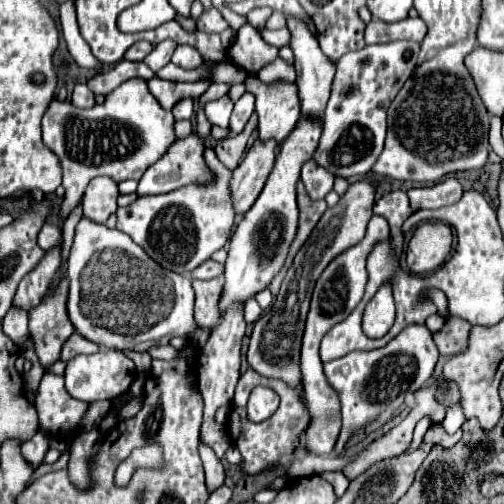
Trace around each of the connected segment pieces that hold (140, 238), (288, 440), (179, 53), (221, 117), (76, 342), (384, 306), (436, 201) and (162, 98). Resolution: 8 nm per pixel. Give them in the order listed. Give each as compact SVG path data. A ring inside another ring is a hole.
M212 148L204 150L204 160L214 174L212 182L188 184L186 188L158 196L140 196L136 202L126 208L118 208L116 212L116 228L140 244L150 258L160 260L160 264L170 272L190 274L206 262L212 252L224 248L234 226L234 208L228 192L230 170L220 164Z
M248 368L240 380L238 380L238 386L236 386L236 394L234 394L234 400L230 404L230 416L228 416L228 432L230 432L230 438L234 440L234 446L240 450L242 454L242 464L240 464L240 470L244 474L258 474L262 472L264 468L268 468L270 464L276 464L280 460L282 454L290 454L292 448L294 448L294 440L298 438L298 434L308 426L308 410L306 406L302 404L302 400L298 400L300 396L300 388L290 388L288 384L284 384L282 380L272 380L272 378L264 378L260 376L258 372L254 372L252 368ZM254 386L268 386L272 388L278 396L280 396L280 406L278 410L264 422L256 424L256 422L250 422L246 418L246 400L248 400L248 394Z
M178 46L178 48L174 50L174 54L172 54L172 62L174 62L176 66L180 66L180 68L190 70L190 68L200 66L204 60L202 60L202 56L198 54L196 48L192 48L192 46Z
M222 96L220 100L208 102L204 110L206 110L206 116L212 124L226 128L228 120L230 120L230 114L232 114L232 106L234 106L234 102L228 96Z
M74 332L74 334L66 340L60 358L62 358L62 360L70 360L70 358L74 358L74 356L78 356L78 354L92 354L92 352L98 352L98 350L100 350L98 344L86 340L84 336L80 336L80 334Z
M388 280L386 284L382 284L382 288L376 292L364 310L364 322L362 322L364 334L370 338L384 336L390 330L395 314L392 282Z
M448 178L446 182L440 182L436 186L424 186L424 188L408 190L410 206L414 210L450 206L450 204L458 202L462 198L462 194L464 194L464 188L456 178Z
M162 78L148 80L148 88L150 88L152 96L166 110L172 110L184 98L200 98L208 86L210 86L210 82L206 82L206 80L200 80L200 82L170 82L170 80L162 80Z

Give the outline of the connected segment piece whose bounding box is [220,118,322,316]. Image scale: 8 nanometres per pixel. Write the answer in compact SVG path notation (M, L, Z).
M302 118L300 124L282 142L276 164L268 176L264 190L260 192L254 206L244 214L242 222L236 226L230 238L230 250L226 260L226 284L220 296L220 316L226 308L236 302L248 302L260 290L268 288L272 278L284 268L290 244L294 242L298 230L298 208L296 208L296 182L300 178L300 168L310 160L318 148L320 126L314 120Z

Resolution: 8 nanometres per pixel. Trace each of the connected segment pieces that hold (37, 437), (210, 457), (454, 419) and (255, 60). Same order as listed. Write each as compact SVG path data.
M38 430L30 440L26 440L22 444L22 456L32 464L32 466L40 466L44 454L48 452L48 434L44 434L42 430Z
M200 442L198 446L200 458L204 462L204 470L206 470L206 486L210 492L214 492L216 488L220 488L224 484L224 466L222 462L216 458L216 454L210 450L210 446L206 446L206 442Z
M458 400L446 408L446 416L442 420L442 426L446 428L448 434L454 434L464 422L466 422L466 418L460 418L460 400Z
M244 24L236 32L234 42L228 46L226 56L234 66L242 68L246 74L256 74L266 64L278 58L278 48L268 44L254 26Z

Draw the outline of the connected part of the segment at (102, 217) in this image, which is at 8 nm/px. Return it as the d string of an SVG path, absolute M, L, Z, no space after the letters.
M98 176L90 180L86 194L82 198L82 208L84 208L84 218L94 220L96 224L104 224L118 208L118 184L114 184L112 178L108 176Z

